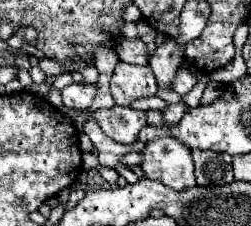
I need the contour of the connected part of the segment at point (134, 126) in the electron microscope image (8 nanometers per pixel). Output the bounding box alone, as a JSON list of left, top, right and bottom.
[89,106,147,144]

